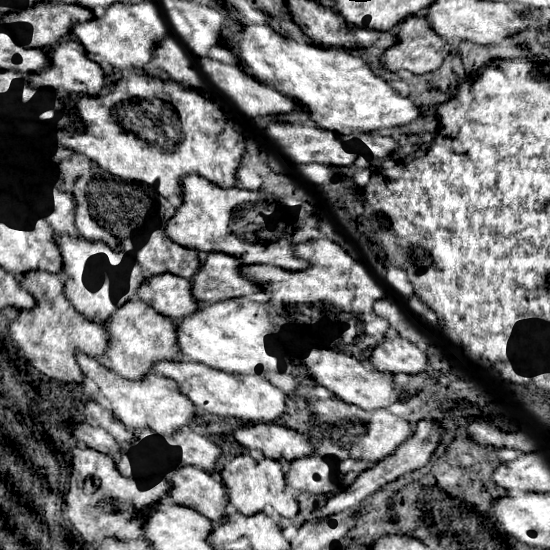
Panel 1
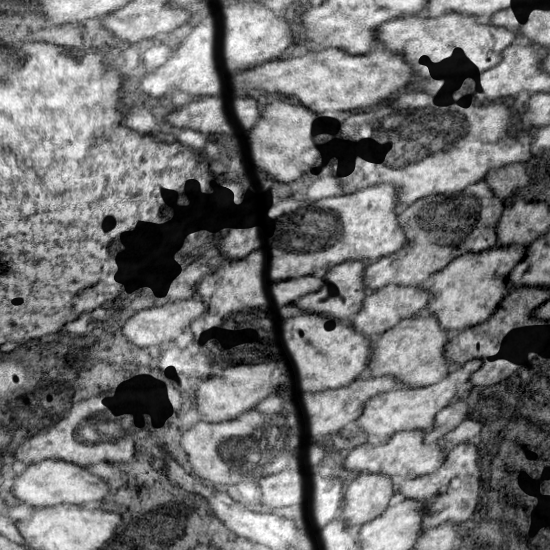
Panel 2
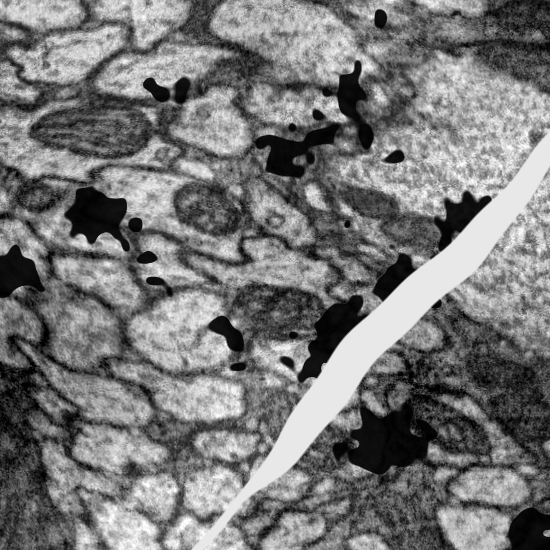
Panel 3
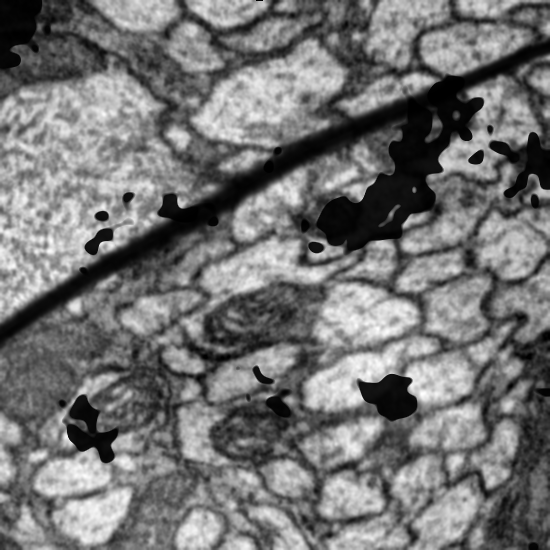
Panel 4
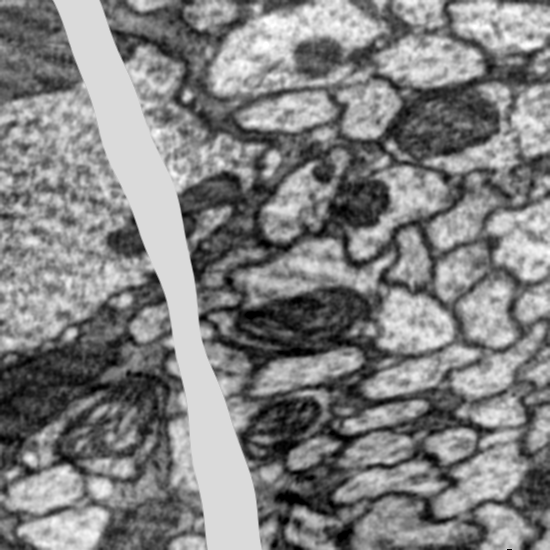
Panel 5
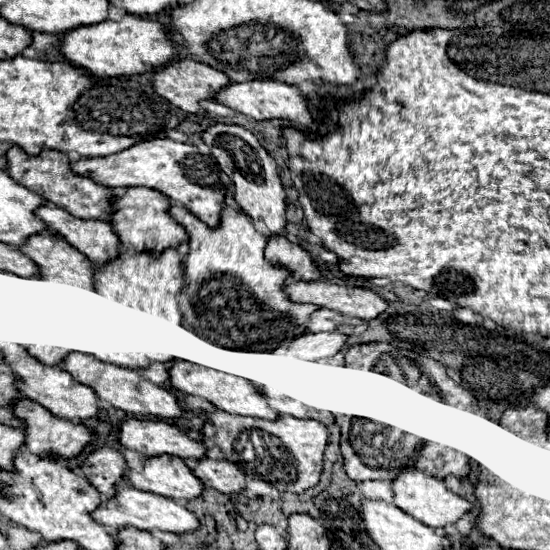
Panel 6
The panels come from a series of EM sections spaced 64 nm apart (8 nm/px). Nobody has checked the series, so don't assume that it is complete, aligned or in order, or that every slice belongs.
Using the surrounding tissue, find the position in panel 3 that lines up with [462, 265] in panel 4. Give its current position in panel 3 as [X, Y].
[44, 265]

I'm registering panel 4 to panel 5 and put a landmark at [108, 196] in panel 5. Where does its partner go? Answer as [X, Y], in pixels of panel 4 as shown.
[137, 220]

